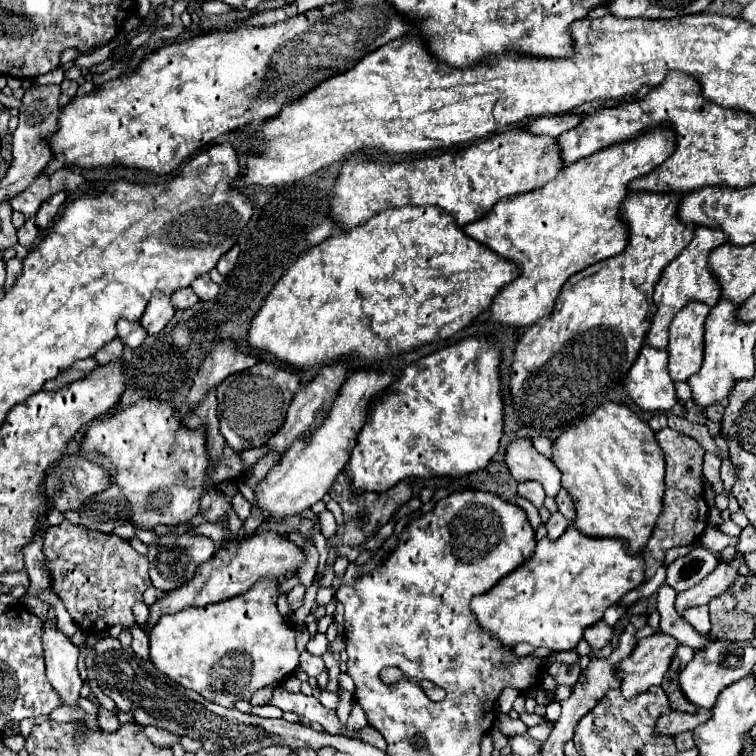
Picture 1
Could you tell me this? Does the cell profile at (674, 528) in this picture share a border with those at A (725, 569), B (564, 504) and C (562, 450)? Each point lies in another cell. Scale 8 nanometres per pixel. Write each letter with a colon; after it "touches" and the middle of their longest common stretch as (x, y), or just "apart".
A: apart
B: apart
C: touches (663, 492)

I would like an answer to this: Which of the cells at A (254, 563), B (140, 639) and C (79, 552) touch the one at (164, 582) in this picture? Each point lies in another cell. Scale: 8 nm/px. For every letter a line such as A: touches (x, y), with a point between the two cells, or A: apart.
A: touches (193, 574)
B: apart
C: touches (148, 570)

